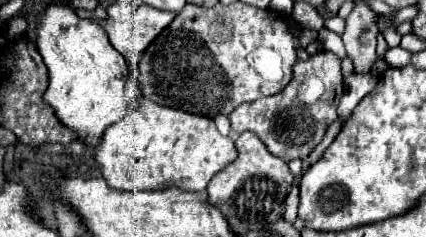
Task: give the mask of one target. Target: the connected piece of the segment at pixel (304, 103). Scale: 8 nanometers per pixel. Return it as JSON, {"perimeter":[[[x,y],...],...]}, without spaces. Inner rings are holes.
{"perimeter":[[[319,52],[311,56],[309,60],[299,60],[293,68],[293,80],[281,94],[273,94],[269,98],[261,98],[257,102],[249,102],[249,106],[239,106],[229,118],[231,118],[231,130],[241,134],[241,132],[255,132],[263,144],[269,148],[271,154],[277,154],[277,158],[289,162],[289,160],[303,160],[309,156],[309,152],[323,140],[325,130],[329,128],[331,122],[337,120],[337,104],[339,98],[343,96],[343,74],[341,74],[341,60],[333,52]]]}

